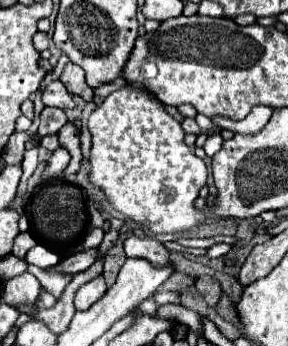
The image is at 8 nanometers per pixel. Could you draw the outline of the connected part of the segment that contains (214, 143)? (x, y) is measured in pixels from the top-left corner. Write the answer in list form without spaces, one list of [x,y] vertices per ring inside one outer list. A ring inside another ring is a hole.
[[[220,134],[208,136],[208,140],[206,140],[206,144],[204,144],[204,152],[206,152],[206,156],[212,158],[220,148],[222,148],[222,136],[220,136]]]

